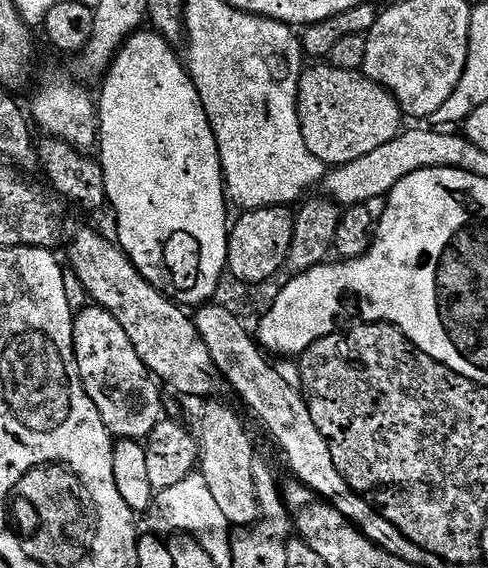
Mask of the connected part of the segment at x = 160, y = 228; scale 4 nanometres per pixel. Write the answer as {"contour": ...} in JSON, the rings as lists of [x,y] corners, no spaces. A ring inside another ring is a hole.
{"contour":[[[139,29],[127,39],[114,56],[110,70],[105,72],[102,83],[102,99],[96,103],[96,118],[98,120],[98,142],[96,151],[102,154],[100,164],[103,171],[104,185],[106,186],[106,202],[109,210],[114,210],[114,219],[118,222],[118,236],[116,242],[122,252],[132,261],[132,265],[147,281],[152,284],[161,295],[173,299],[175,303],[186,309],[197,309],[209,304],[210,299],[218,291],[218,282],[226,271],[226,258],[228,257],[228,219],[226,223],[226,189],[222,181],[222,162],[216,145],[216,137],[212,133],[212,125],[206,116],[204,105],[200,101],[200,93],[196,93],[196,85],[190,80],[190,73],[185,62],[178,60],[175,48],[153,29]]]}

